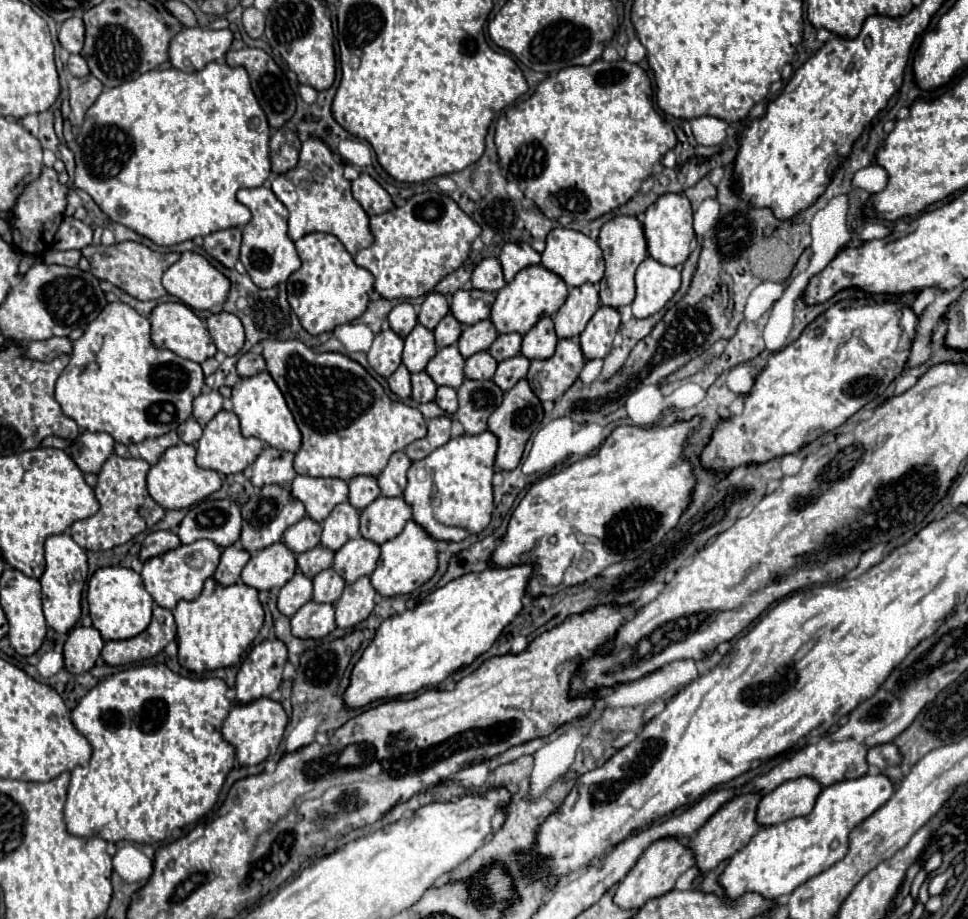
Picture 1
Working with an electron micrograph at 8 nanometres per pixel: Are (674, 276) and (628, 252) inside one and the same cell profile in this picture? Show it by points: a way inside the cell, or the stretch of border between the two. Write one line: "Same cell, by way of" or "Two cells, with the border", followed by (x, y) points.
Two cells, with the border (630, 305), (633, 303), (636, 294), (635, 272), (639, 264), (648, 257)

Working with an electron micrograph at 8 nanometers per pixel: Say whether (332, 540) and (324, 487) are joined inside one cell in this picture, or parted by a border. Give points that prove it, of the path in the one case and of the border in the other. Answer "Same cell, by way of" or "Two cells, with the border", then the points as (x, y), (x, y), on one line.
Two cells, with the border (322, 523), (335, 509), (335, 506), (348, 501)

